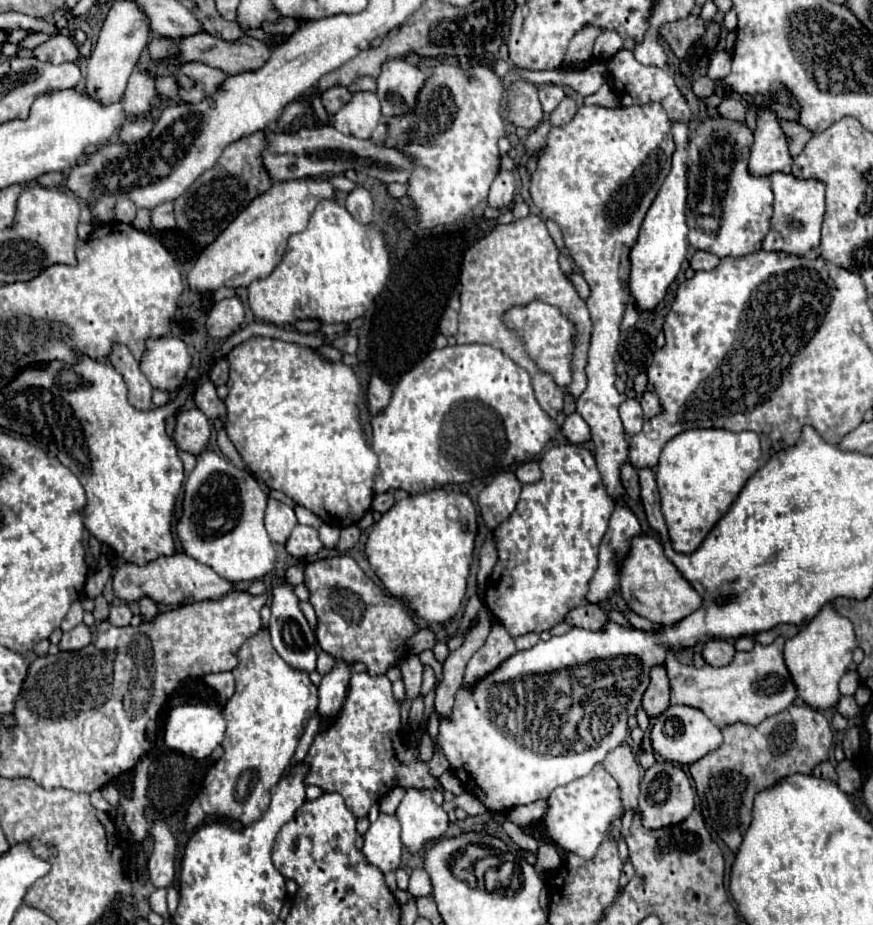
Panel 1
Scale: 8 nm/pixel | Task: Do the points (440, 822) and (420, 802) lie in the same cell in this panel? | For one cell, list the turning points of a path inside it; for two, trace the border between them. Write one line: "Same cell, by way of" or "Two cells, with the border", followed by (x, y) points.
Same cell, by way of (440, 820), (420, 815)

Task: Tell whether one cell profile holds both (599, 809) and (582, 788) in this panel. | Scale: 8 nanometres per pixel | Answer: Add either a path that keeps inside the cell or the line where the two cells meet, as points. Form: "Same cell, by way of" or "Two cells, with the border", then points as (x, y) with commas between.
Same cell, by way of (584, 804)

